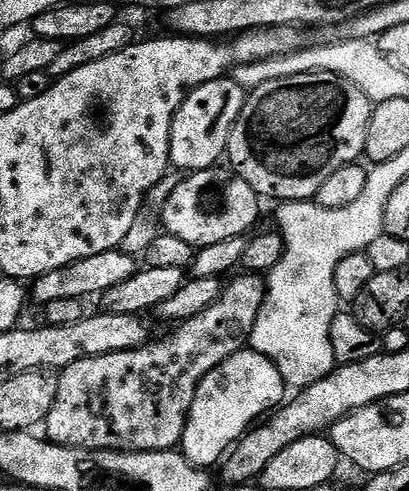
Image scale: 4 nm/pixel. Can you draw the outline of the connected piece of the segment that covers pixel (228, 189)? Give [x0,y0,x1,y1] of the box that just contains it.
[161,169,261,246]

